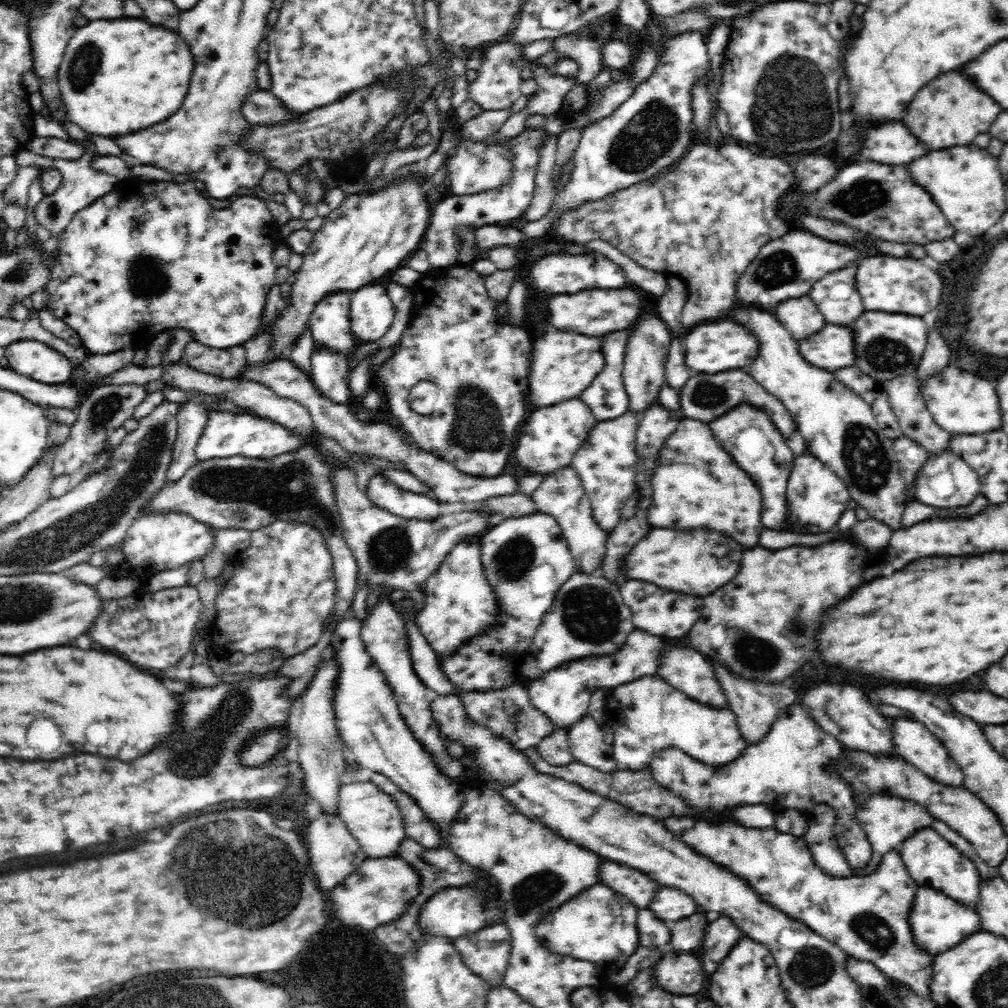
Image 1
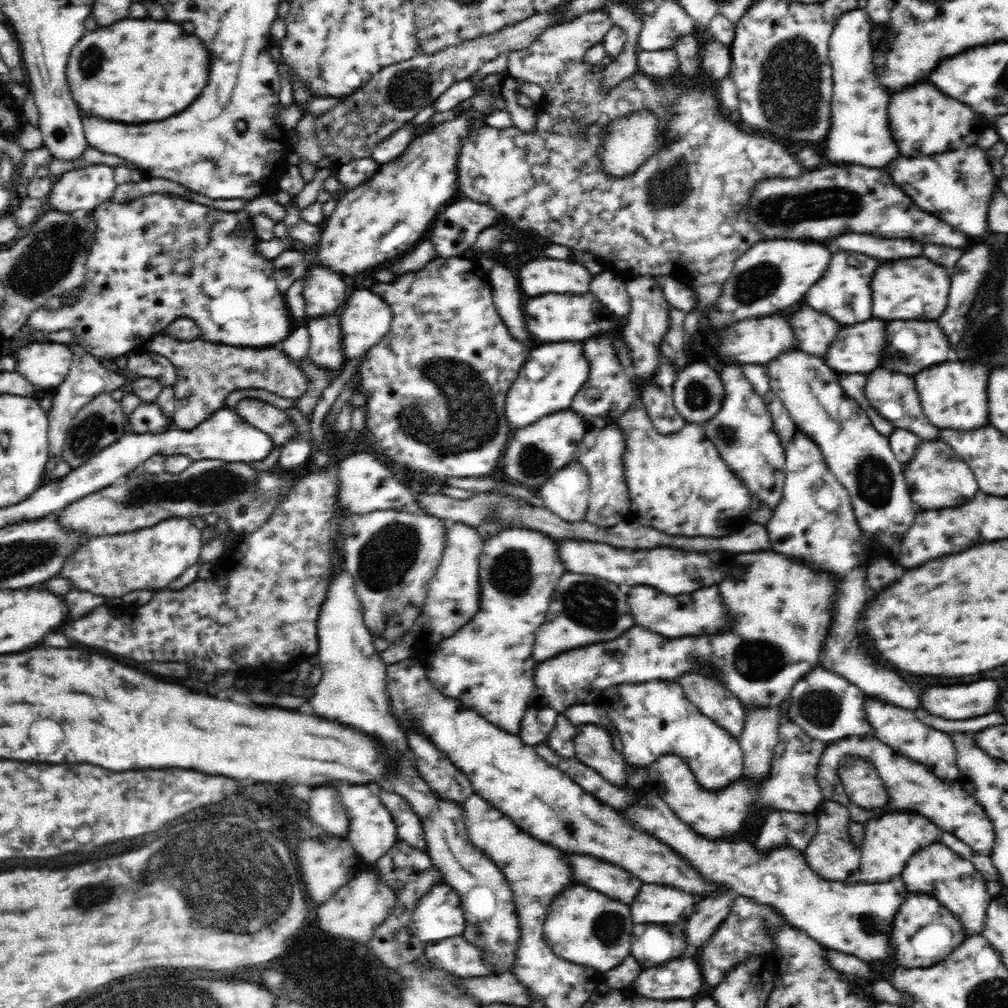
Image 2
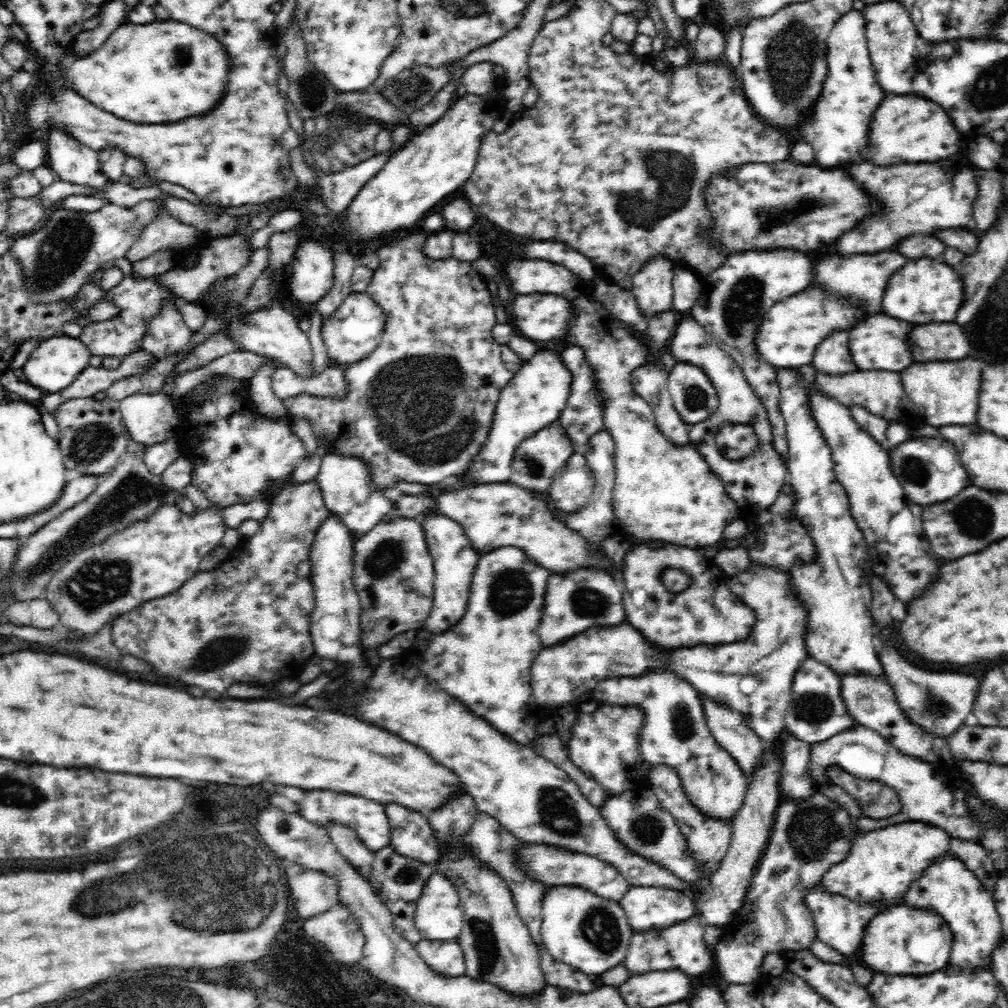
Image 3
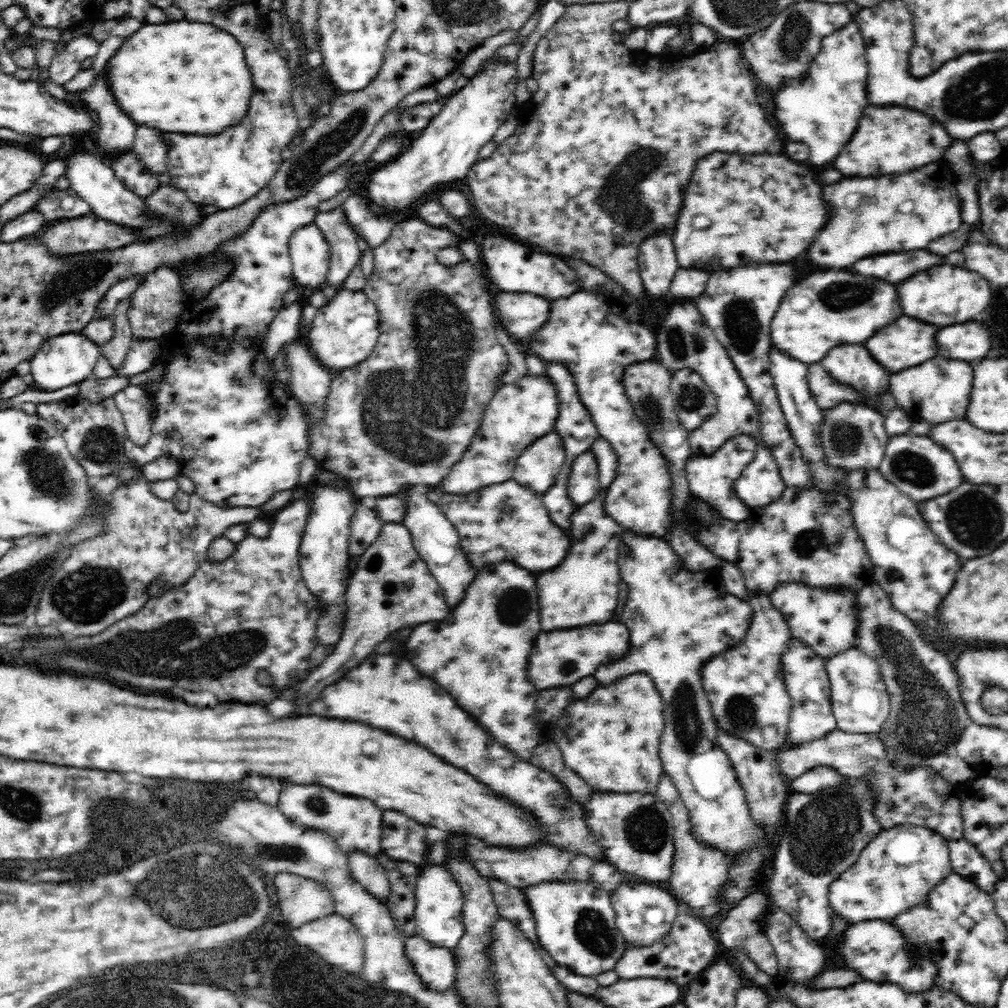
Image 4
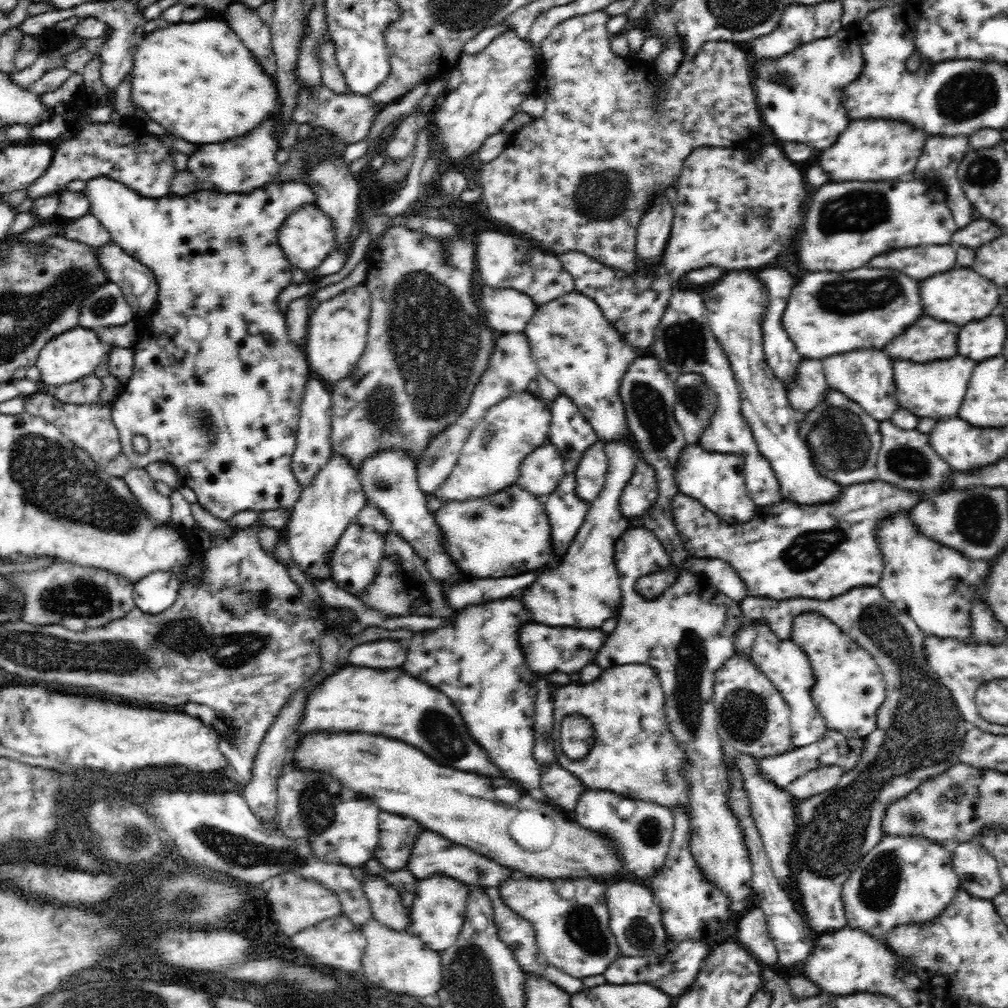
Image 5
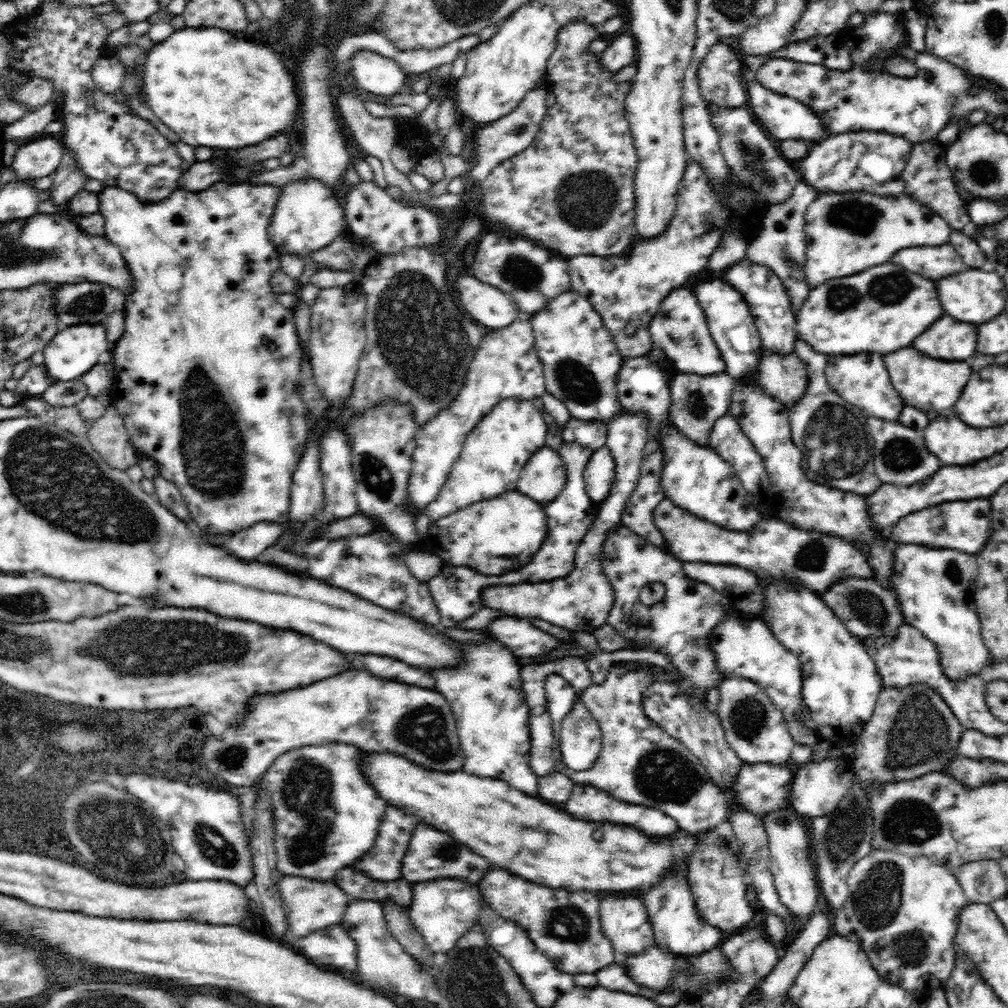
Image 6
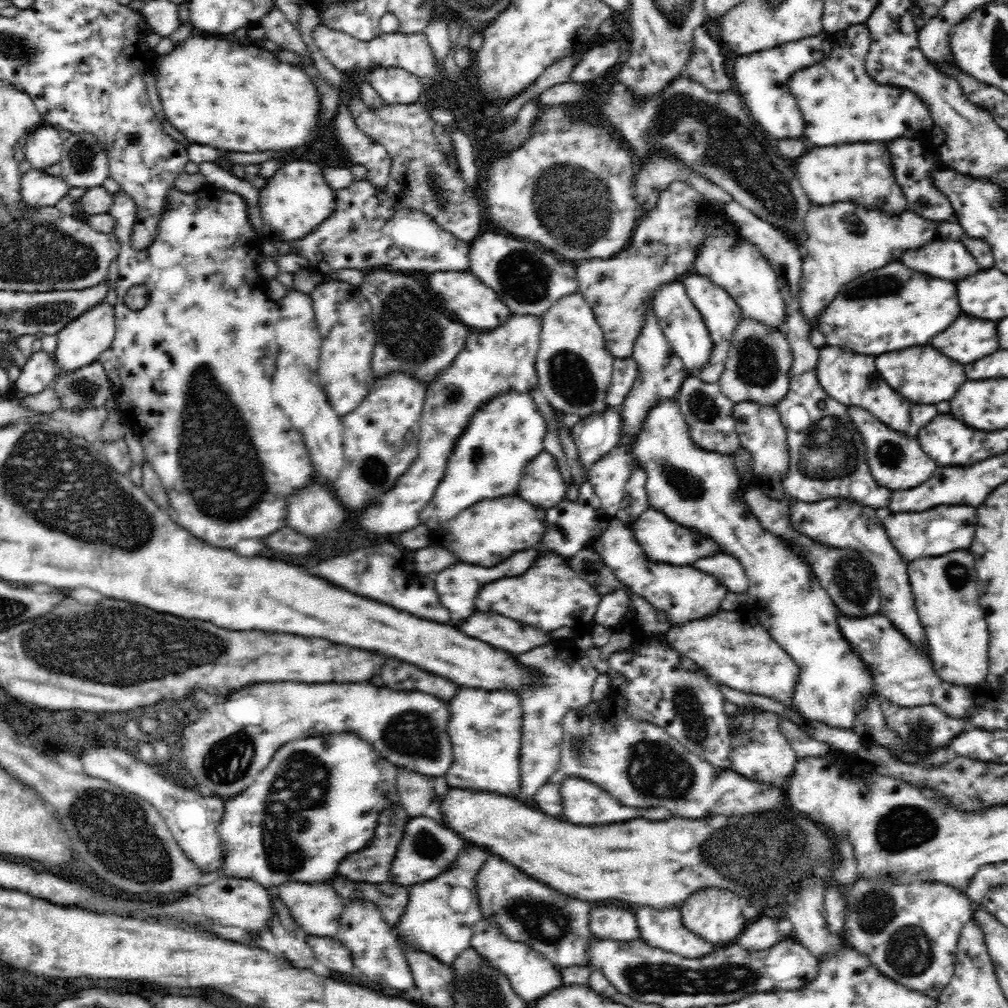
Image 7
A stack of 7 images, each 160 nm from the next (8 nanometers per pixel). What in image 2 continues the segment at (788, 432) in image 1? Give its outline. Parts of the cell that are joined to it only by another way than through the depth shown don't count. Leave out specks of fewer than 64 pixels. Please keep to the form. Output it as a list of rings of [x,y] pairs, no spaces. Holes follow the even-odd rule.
[[[702,362],[678,369],[672,384],[673,405],[688,423],[710,420],[722,406],[724,385],[717,371]]]

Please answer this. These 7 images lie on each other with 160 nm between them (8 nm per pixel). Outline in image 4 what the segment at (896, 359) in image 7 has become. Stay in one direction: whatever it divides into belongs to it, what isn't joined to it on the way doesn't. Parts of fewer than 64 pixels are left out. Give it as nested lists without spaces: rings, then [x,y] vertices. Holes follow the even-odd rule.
[[[934,358],[890,375],[890,394],[896,399],[897,408],[914,408],[930,424],[958,420],[966,416],[966,406],[972,388],[973,364],[956,358]]]

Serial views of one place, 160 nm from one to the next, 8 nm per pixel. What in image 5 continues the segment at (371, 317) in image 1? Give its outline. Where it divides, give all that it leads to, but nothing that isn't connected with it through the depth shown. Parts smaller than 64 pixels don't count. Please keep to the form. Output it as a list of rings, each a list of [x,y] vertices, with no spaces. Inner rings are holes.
[[[364,284],[347,288],[340,294],[319,303],[308,318],[305,351],[311,372],[329,388],[345,379],[365,349],[371,296]]]

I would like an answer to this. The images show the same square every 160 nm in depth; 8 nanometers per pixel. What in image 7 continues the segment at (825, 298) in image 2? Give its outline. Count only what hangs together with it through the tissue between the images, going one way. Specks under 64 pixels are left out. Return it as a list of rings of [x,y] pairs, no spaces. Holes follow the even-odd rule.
[[[936,240],[924,244],[906,251],[900,261],[908,268],[946,280],[962,280],[982,270],[961,240]]]

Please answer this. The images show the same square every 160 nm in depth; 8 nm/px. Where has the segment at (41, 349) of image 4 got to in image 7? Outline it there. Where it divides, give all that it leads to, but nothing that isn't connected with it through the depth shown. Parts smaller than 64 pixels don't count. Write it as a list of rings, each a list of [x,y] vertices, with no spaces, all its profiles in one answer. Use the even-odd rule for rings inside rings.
[[[100,300],[98,304],[84,310],[76,316],[60,332],[57,332],[58,344],[54,353],[57,365],[62,371],[78,370],[98,360],[99,356],[108,350],[115,336],[115,307],[107,300]]]

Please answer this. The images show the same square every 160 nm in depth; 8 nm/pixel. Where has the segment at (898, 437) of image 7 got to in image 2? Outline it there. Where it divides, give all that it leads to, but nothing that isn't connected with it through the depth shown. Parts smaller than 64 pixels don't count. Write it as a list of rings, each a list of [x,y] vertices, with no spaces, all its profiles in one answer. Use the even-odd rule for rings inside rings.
[[[939,439],[923,440],[913,453],[914,457],[904,463],[902,470],[911,500],[921,510],[938,510],[961,506],[969,502],[979,490],[972,470],[954,454],[952,448]]]

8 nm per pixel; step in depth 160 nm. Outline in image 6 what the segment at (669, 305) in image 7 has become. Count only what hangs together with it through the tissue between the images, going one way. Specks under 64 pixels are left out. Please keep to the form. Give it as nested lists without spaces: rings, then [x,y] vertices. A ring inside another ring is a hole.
[[[680,287],[671,290],[662,301],[657,316],[650,323],[649,331],[653,346],[659,346],[680,373],[694,373],[702,376],[726,372],[724,359],[709,331],[706,315],[693,289]]]

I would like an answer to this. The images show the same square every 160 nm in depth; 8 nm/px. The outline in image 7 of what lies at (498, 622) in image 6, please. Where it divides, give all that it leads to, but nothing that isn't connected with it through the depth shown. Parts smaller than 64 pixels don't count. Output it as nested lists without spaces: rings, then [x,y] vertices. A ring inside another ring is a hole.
[[[476,612],[464,622],[460,622],[458,630],[508,652],[528,652],[550,641],[548,632],[534,630],[532,626],[514,622],[506,616],[484,612]]]

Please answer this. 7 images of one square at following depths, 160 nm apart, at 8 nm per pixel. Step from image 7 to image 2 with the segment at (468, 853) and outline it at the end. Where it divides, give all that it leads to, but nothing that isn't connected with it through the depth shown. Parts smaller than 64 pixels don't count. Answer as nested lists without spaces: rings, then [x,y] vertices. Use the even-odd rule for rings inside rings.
[[[436,882],[413,910],[411,932],[426,944],[461,936],[465,917],[458,893],[446,883]]]

